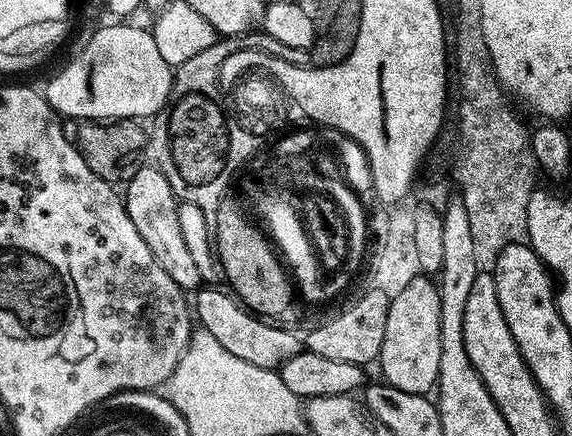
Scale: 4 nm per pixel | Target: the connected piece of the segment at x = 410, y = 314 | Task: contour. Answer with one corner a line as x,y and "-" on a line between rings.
425,275
411,279
403,291
391,297
387,311
387,331
379,358
384,384
399,387
399,391
428,394
437,384
439,375
439,291
438,282

